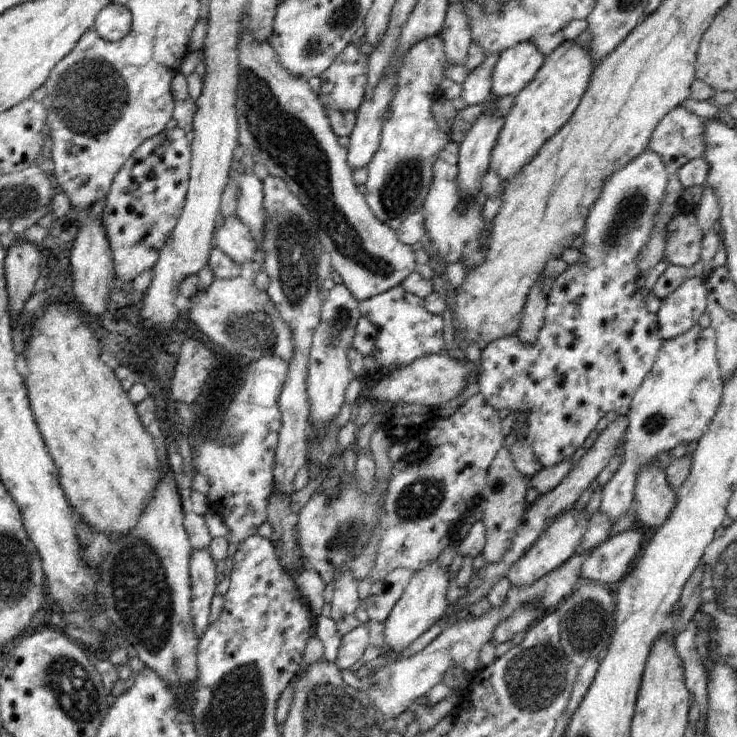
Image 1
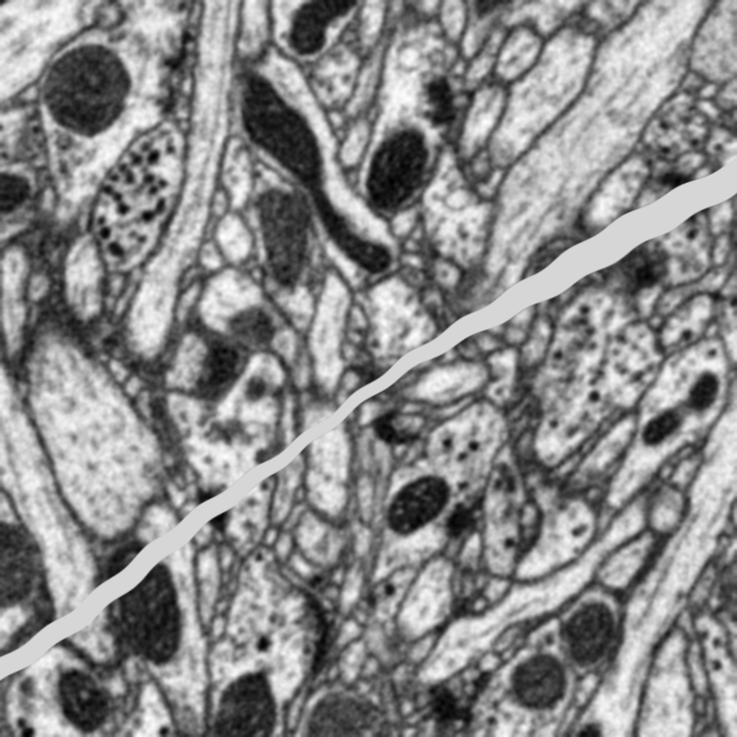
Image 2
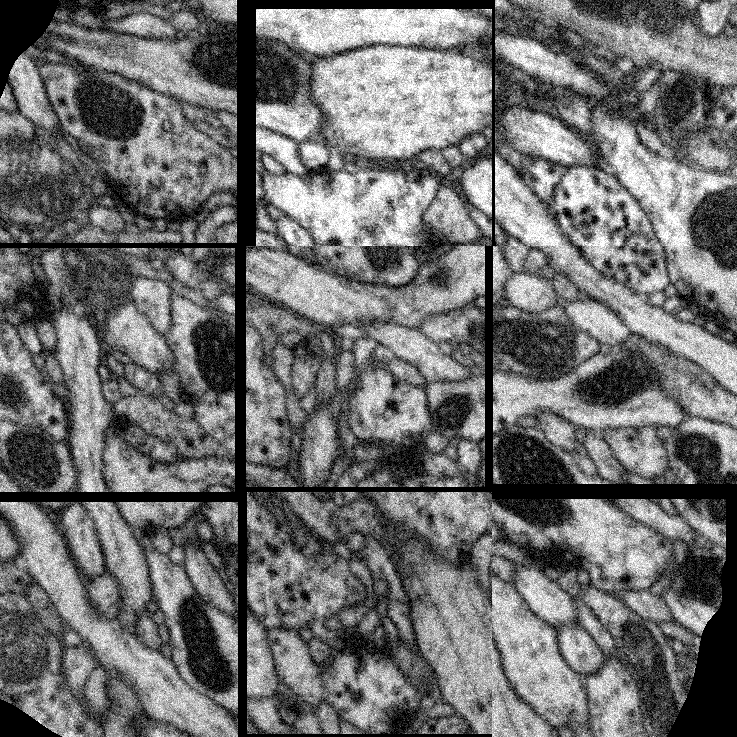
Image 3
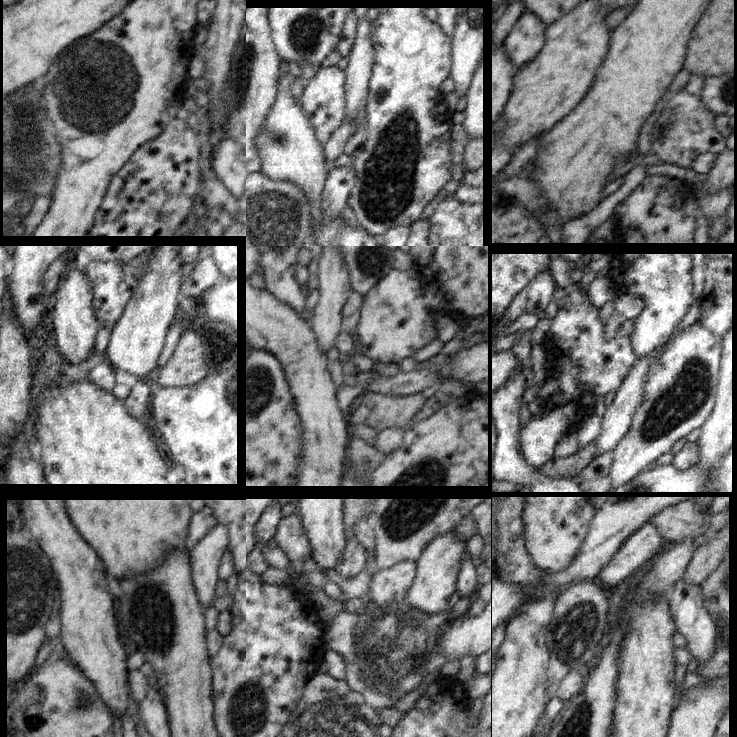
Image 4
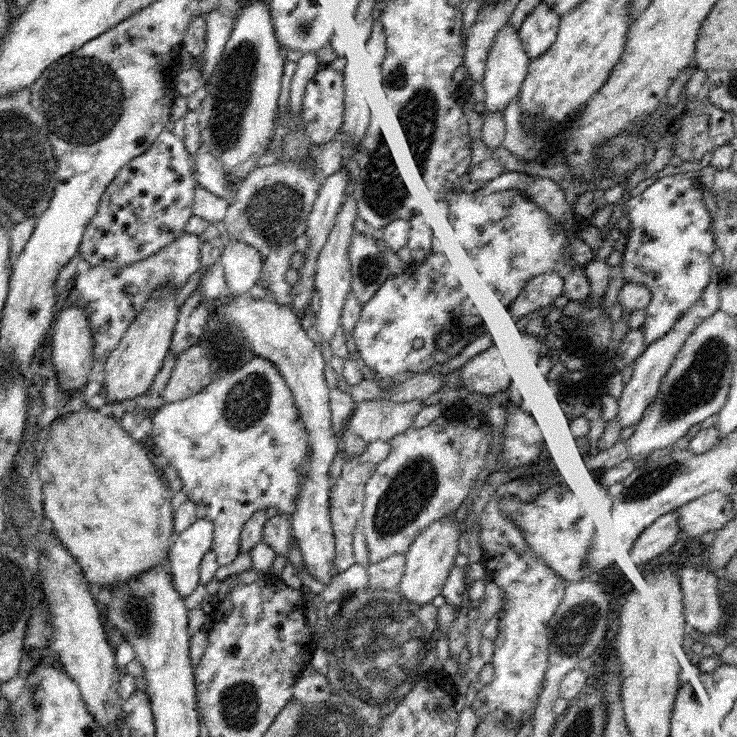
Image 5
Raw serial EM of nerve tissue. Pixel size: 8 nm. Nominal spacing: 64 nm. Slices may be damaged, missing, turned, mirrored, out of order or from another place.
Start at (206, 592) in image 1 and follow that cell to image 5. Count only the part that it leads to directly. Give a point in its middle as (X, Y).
(186, 552)

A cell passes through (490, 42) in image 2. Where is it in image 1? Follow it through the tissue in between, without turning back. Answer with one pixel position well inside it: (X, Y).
(477, 90)

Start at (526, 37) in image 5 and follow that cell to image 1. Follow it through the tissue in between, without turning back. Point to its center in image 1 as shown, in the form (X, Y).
(517, 67)

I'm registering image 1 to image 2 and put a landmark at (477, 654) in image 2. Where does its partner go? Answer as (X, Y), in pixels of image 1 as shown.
(475, 650)

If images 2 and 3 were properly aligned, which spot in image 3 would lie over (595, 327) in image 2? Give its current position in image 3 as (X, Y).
(325, 586)

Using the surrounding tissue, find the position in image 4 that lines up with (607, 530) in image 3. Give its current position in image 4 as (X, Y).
(396, 84)

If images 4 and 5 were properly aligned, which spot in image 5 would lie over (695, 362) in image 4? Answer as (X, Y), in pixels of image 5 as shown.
(711, 349)

